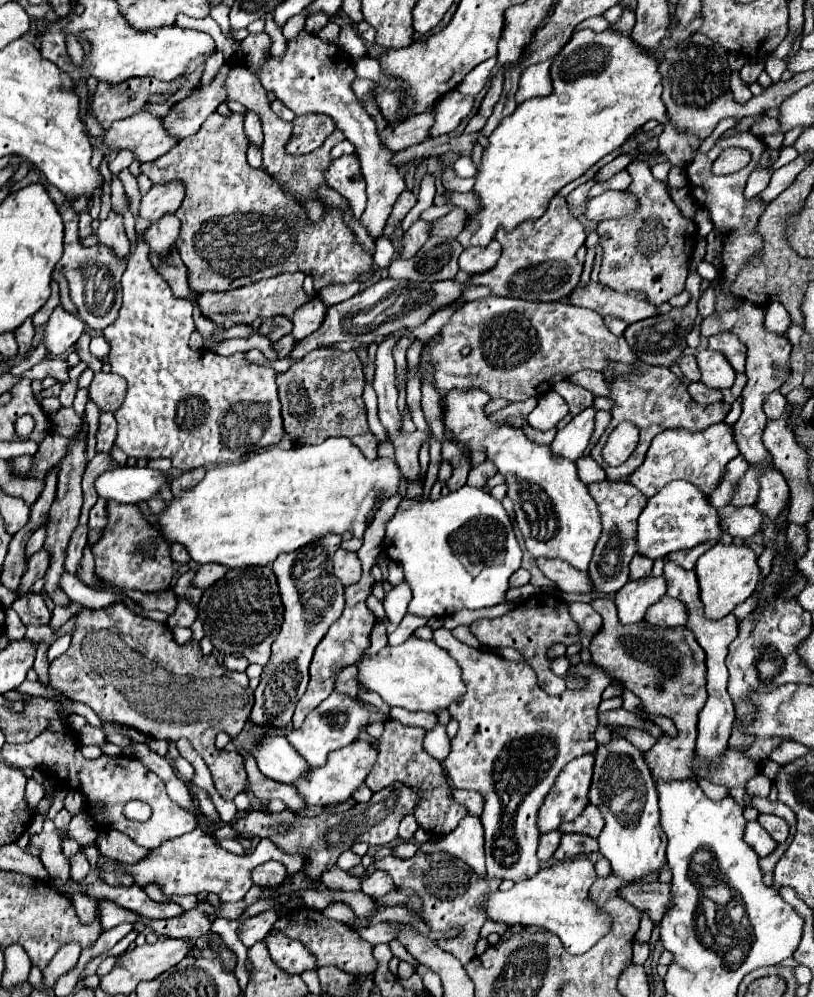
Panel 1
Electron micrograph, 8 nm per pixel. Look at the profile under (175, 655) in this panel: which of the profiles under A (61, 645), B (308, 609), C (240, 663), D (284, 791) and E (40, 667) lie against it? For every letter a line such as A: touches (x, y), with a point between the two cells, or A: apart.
A: touches (67, 647)
B: touches (253, 705)
C: touches (231, 670)
D: touches (244, 769)
E: touches (49, 673)

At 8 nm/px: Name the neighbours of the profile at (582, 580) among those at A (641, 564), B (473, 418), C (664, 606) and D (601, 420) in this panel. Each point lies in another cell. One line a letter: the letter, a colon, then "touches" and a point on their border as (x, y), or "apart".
A: apart
B: touches (565, 562)
C: apart
D: apart

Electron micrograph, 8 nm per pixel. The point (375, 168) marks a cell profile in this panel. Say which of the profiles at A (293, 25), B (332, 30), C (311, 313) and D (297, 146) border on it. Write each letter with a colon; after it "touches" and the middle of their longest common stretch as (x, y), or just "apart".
A: touches (295, 35)
B: touches (325, 41)
C: apart
D: touches (320, 113)

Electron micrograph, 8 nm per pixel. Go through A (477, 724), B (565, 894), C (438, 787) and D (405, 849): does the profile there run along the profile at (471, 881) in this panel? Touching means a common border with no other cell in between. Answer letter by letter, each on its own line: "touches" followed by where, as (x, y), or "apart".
A: touches (492, 877)
B: touches (479, 906)
C: apart
D: touches (405, 859)

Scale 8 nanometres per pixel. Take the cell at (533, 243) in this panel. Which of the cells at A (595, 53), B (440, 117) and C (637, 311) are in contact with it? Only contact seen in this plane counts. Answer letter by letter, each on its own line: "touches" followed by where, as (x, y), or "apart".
A: touches (523, 221)
B: apart
C: touches (572, 292)

